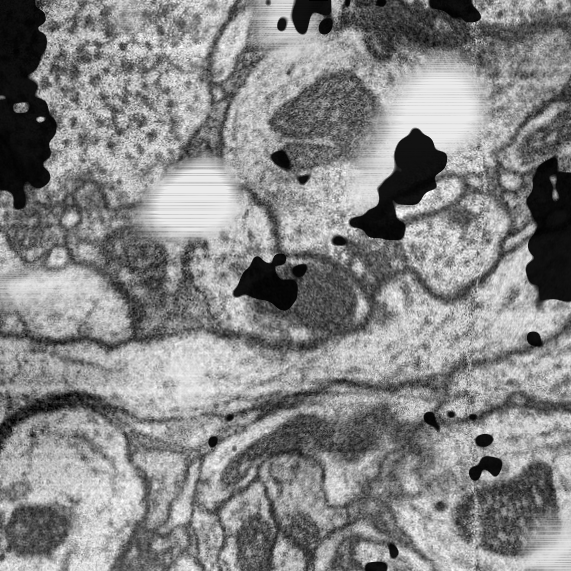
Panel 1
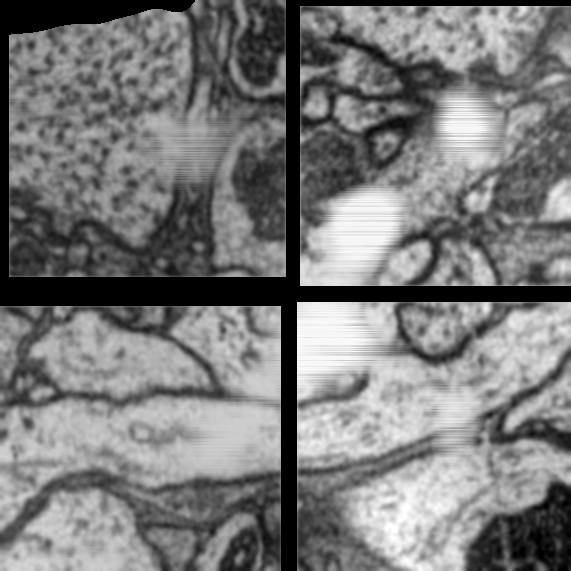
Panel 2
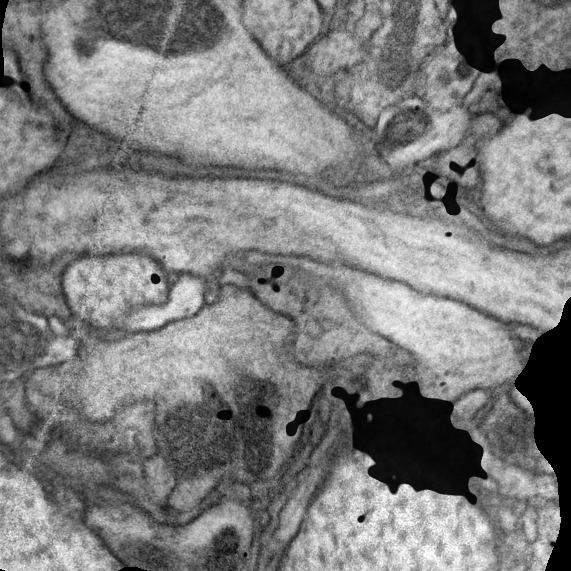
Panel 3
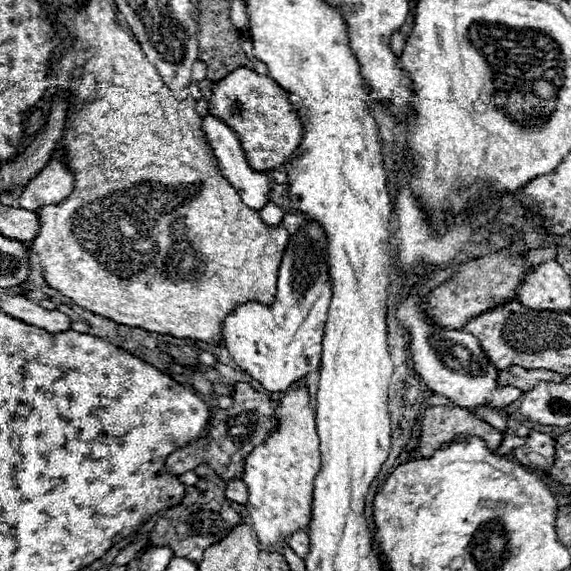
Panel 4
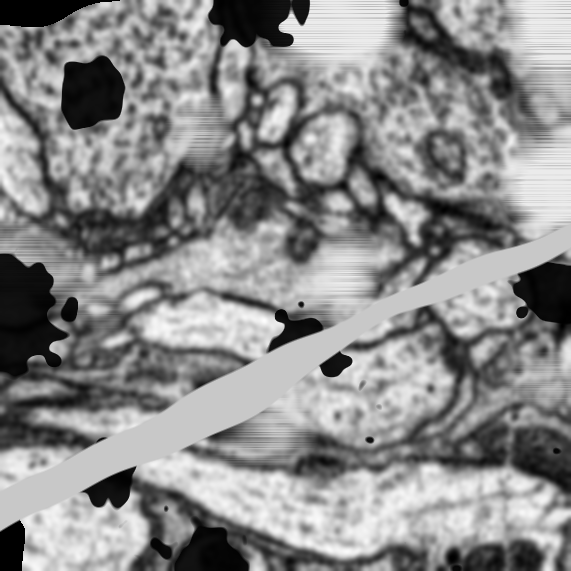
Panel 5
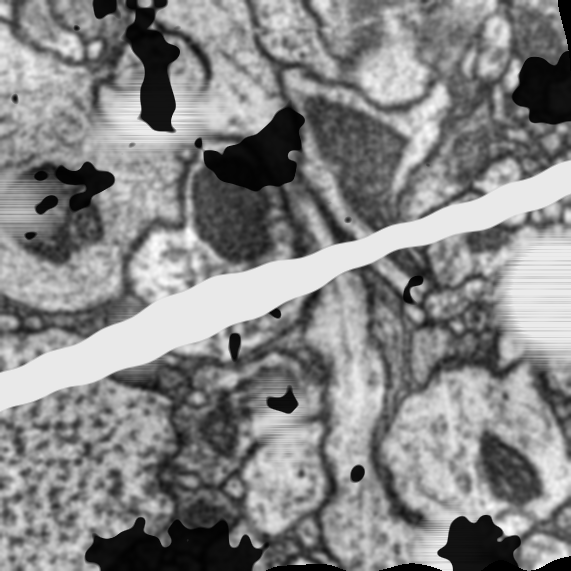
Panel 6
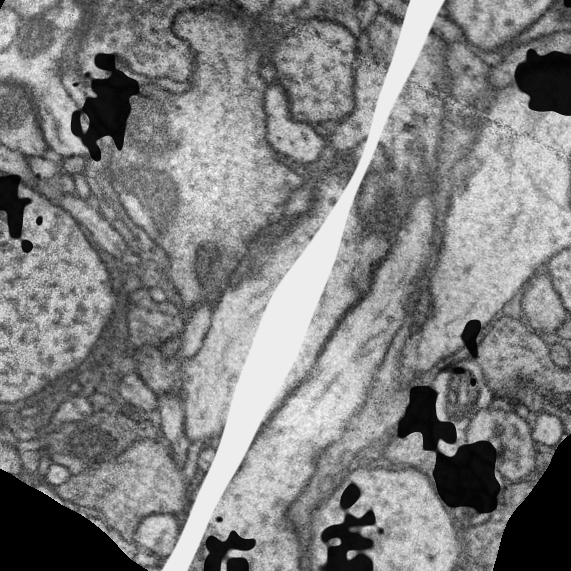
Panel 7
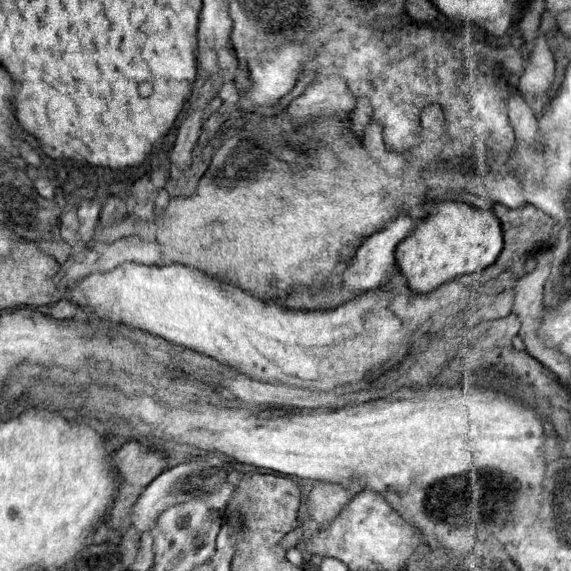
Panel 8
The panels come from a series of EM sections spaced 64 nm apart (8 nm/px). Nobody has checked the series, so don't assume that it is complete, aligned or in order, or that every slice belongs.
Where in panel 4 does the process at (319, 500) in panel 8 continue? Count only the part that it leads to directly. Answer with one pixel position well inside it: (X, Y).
(548, 285)

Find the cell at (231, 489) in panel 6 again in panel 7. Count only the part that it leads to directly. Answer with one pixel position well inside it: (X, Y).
(133, 389)

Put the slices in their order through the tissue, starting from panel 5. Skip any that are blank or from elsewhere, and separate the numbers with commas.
5, 8, 7, 3, 2, 4, 1, 6

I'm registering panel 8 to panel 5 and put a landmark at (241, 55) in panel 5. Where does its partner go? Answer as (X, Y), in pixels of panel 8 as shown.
(220, 30)

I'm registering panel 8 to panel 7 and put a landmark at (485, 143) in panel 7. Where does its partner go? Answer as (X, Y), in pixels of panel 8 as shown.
(441, 390)

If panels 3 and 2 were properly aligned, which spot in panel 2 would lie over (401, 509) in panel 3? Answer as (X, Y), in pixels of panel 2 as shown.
(92, 176)

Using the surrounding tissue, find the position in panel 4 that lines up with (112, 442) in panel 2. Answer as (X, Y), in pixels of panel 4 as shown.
(345, 480)

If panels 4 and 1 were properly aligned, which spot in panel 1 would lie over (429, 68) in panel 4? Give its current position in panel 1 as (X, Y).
(497, 424)

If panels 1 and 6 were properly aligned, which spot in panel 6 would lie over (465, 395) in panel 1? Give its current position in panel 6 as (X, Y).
(288, 34)

